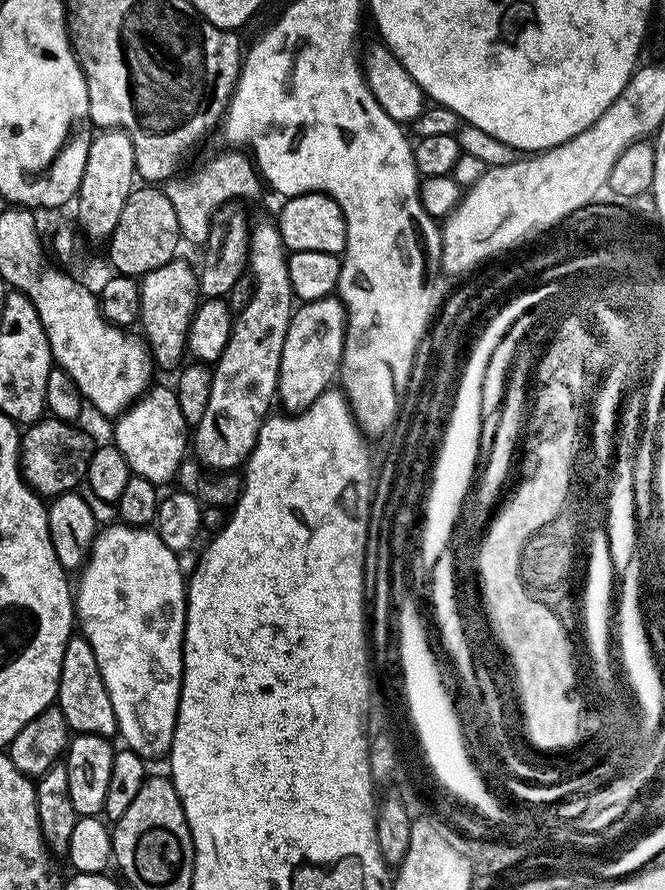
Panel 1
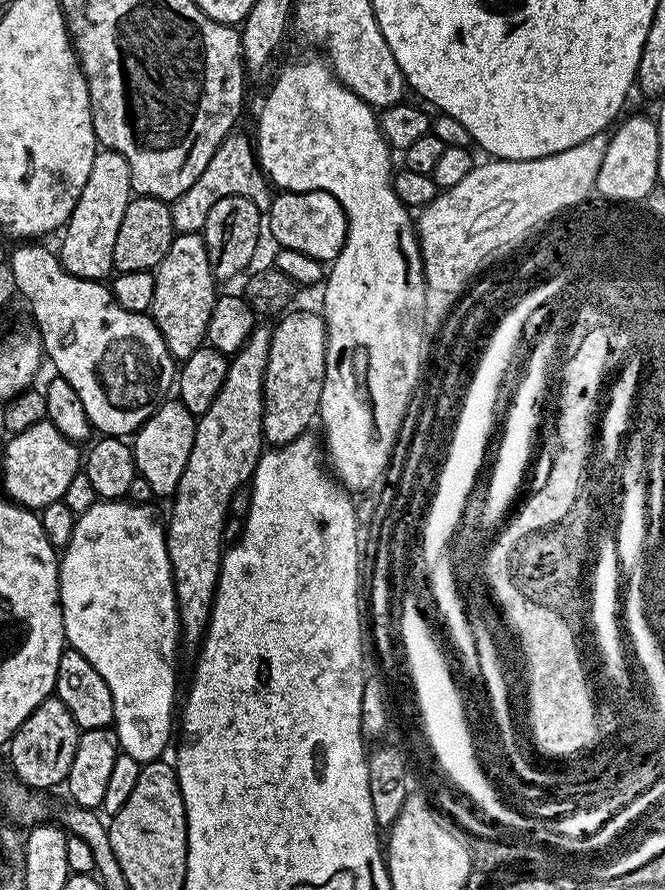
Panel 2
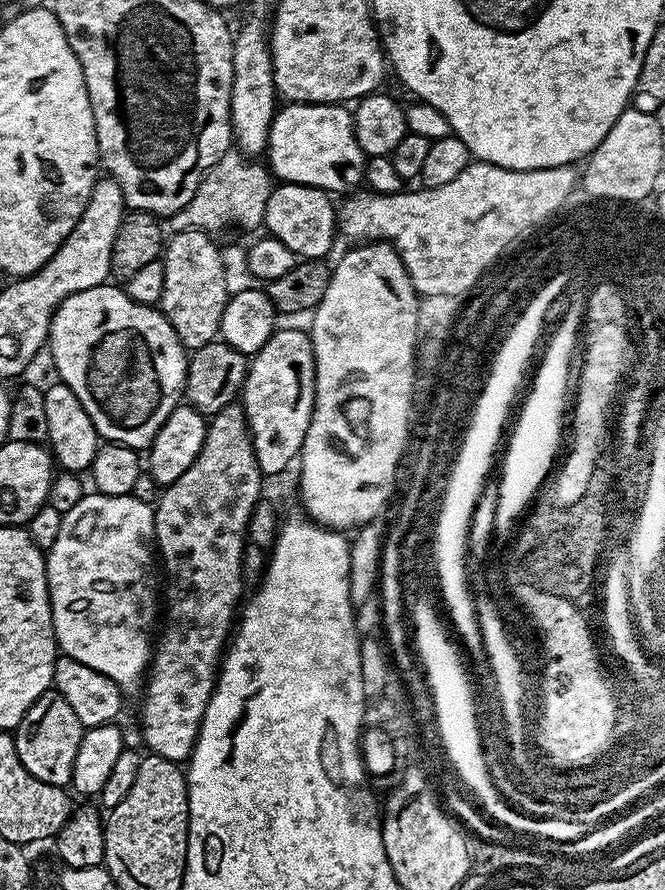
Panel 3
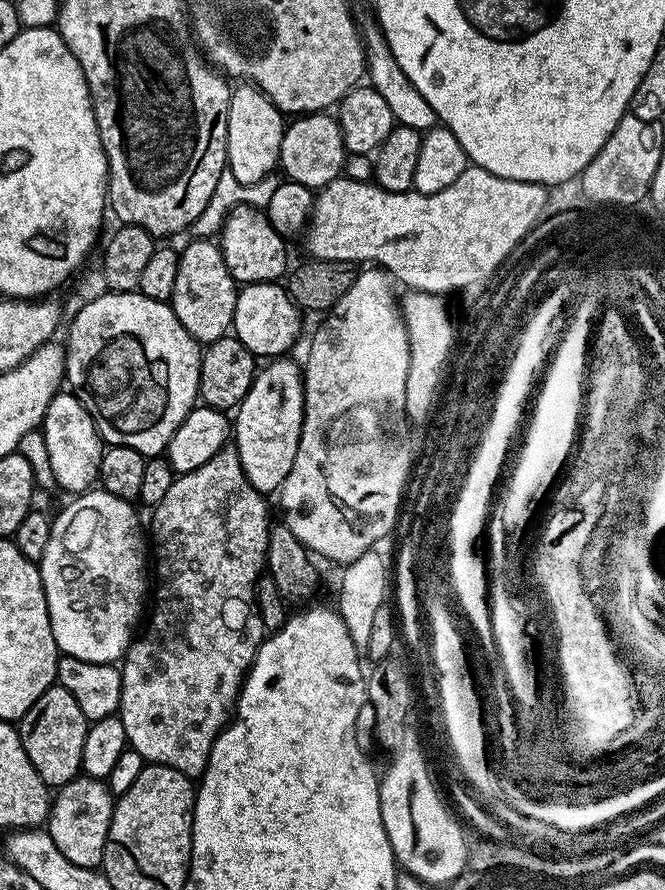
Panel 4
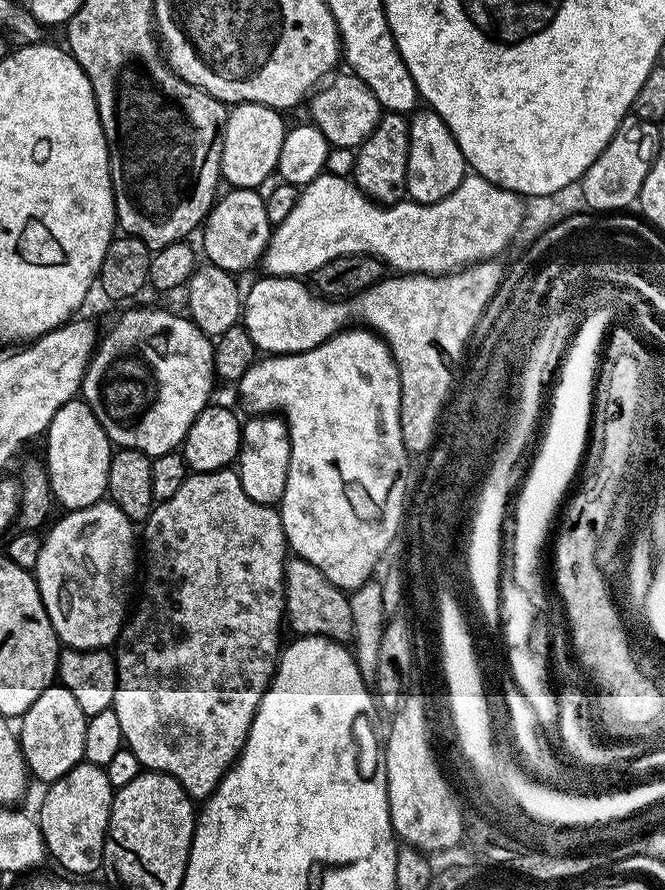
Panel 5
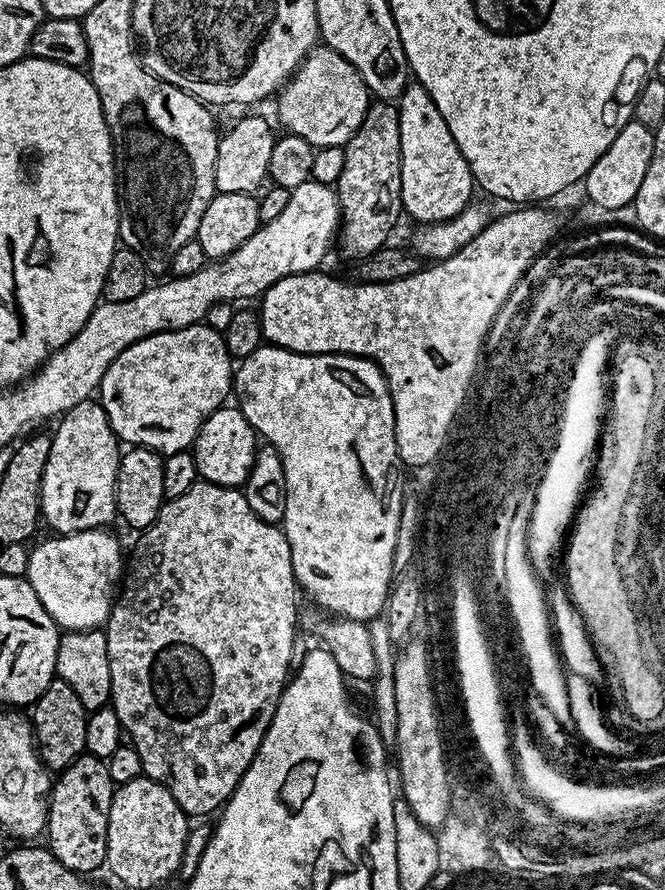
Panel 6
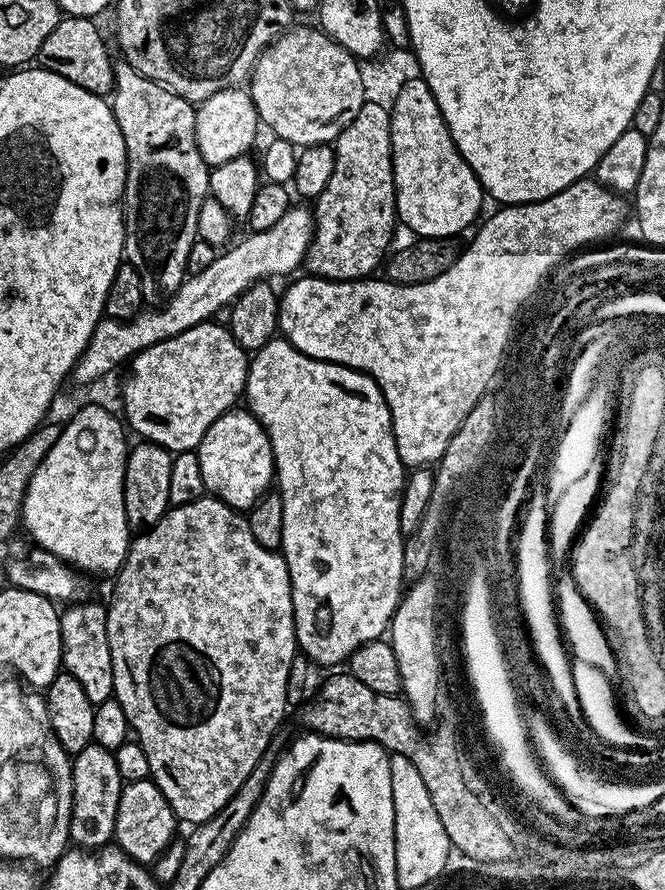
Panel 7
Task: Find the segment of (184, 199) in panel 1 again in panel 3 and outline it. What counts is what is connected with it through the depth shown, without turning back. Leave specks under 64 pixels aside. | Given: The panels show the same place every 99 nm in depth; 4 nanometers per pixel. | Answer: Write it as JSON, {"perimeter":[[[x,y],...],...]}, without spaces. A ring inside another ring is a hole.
{"perimeter":[[[229,149],[204,175],[191,202],[167,217],[167,229],[171,233],[198,229],[209,234],[217,234],[216,232],[230,224],[259,229],[263,225],[266,204],[274,187],[271,171],[265,165],[262,167],[259,164],[259,161],[247,159],[239,149]]]}

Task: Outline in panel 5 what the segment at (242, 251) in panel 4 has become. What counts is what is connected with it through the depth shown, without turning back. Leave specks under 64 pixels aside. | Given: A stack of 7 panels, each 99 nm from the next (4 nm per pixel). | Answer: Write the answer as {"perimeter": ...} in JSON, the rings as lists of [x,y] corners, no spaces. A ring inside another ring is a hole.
{"perimeter":[[[232,188],[228,190],[228,193],[221,195],[219,199],[217,199],[216,203],[213,204],[212,208],[208,211],[208,217],[204,219],[204,223],[202,225],[202,233],[204,232],[204,252],[202,248],[202,256],[205,261],[209,264],[213,264],[214,266],[218,266],[222,270],[226,270],[227,272],[231,272],[233,274],[241,274],[240,272],[244,272],[247,268],[252,268],[261,263],[264,258],[264,252],[268,248],[268,243],[270,242],[270,238],[272,237],[273,224],[270,222],[270,218],[266,214],[266,199],[261,197],[257,192],[257,189],[254,188]]]}

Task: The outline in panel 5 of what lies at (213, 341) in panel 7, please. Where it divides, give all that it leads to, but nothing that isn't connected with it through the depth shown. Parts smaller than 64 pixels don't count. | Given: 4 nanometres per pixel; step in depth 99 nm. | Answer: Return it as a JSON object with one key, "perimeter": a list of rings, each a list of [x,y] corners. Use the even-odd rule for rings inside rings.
{"perimeter":[[[132,308],[129,312],[124,312],[108,328],[108,333],[99,337],[96,345],[96,351],[92,354],[92,361],[88,363],[88,369],[84,375],[84,381],[80,384],[82,399],[88,403],[90,410],[98,418],[98,422],[106,430],[109,440],[113,445],[122,448],[133,448],[139,452],[145,452],[147,456],[161,456],[167,452],[177,451],[183,445],[186,434],[190,426],[194,426],[194,418],[202,414],[204,408],[209,407],[212,396],[212,383],[217,383],[216,363],[214,362],[214,350],[212,349],[213,341],[193,320],[188,319],[187,315],[180,314],[175,316],[172,312],[167,312],[164,308]]]}

